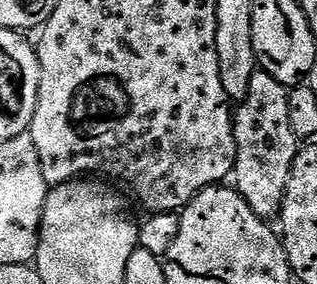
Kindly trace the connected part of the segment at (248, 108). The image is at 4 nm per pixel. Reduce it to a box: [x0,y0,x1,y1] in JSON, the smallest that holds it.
[233,70,301,220]

